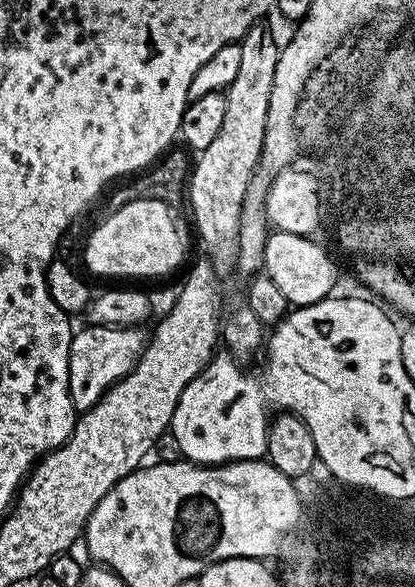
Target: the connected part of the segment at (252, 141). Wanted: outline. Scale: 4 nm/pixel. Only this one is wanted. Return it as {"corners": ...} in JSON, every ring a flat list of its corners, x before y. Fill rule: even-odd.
{"corners":[[257,22,251,27,243,39,238,41,241,46,241,63,237,70,237,78,233,78,233,82,230,87,225,90,225,119,221,125,221,131,218,132,217,138,213,138,213,143,210,146,205,146,203,152,198,153,194,157,193,167,189,173,189,200,191,196,191,216,195,219,195,228,199,231,199,236,203,239,203,244,207,247,209,257,209,263,216,273,224,274,230,268,234,269,239,263,239,223,241,222,241,210,243,209,243,203,245,202,245,194,249,190,251,180,255,177,255,170,259,167,259,159,263,153,263,143,265,142,265,134,267,133,267,119,269,118,269,94,273,94,273,74,277,74,277,62,279,61,279,53,281,51,280,41,275,41,275,36,266,28,266,23]]}

